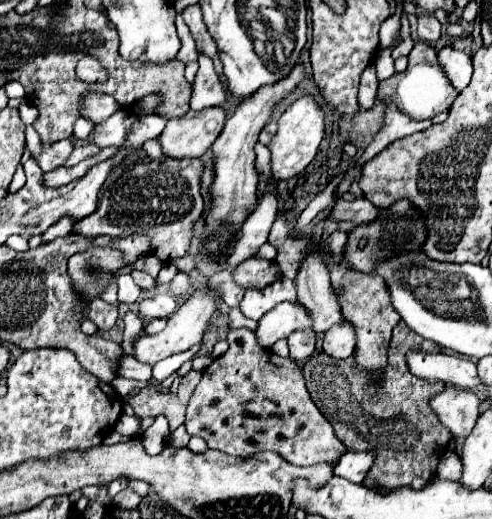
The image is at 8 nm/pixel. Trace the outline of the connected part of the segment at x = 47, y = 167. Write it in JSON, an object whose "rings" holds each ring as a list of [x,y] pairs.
{"rings":[[[72,138],[60,140],[56,144],[42,144],[42,152],[34,158],[38,162],[38,166],[42,168],[42,172],[50,172],[58,166],[64,164],[64,160],[70,156],[70,152],[74,150],[72,146]]]}

